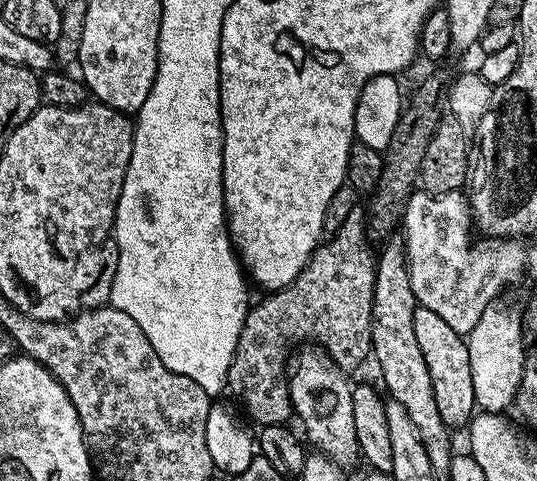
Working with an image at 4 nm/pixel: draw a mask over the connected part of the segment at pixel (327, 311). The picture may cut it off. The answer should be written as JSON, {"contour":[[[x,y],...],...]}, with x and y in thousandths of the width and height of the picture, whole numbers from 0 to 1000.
{"contour":[[[663,428],[655,445],[648,445],[641,470],[633,470],[633,478],[626,478],[622,491],[594,505],[574,536],[566,561],[559,561],[555,576],[534,599],[497,613],[503,617],[484,626],[482,632],[479,626],[458,651],[447,703],[439,711],[432,761],[425,769],[421,802],[426,821],[436,821],[451,838],[449,854],[460,867],[466,863],[480,886],[533,881],[542,871],[536,742],[549,719],[564,711],[583,711],[600,730],[609,732],[626,753],[626,761],[646,778],[657,775],[657,765],[670,763],[674,746],[691,738],[689,696],[693,694],[700,532],[695,522],[689,526],[689,514],[693,514],[693,501],[682,480],[682,435]]]}

